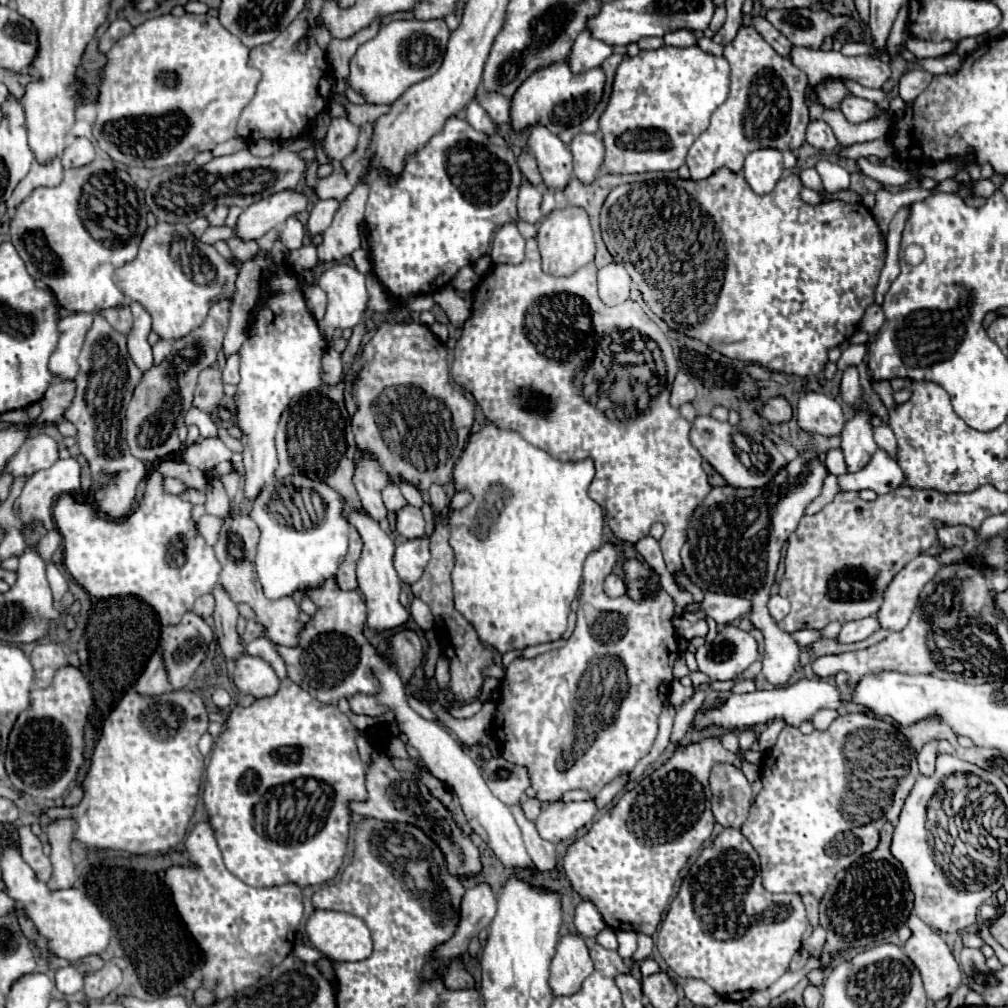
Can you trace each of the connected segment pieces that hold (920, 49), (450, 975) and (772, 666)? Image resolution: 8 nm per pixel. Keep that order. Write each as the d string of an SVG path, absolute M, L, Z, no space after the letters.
M909 36L908 41L906 41L906 47L908 47L908 51L912 55L924 59L924 57L940 57L940 55L950 53L950 49L954 47L954 43L952 41L934 43L934 41L924 41L924 39Z
M454 959L444 977L444 985L448 989L470 989L474 987L474 977L466 971L462 959Z
M798 453L796 459L788 461L770 479L770 483L764 485L764 489L736 489L732 485L714 487L712 493L706 497L704 505L692 515L688 543L682 549L684 573L702 591L740 593L742 597L752 597L752 613L748 617L756 625L756 629L764 633L762 675L774 687L786 685L794 675L800 663L800 647L786 631L782 631L772 621L766 603L774 585L780 549L790 533L796 531L798 521L806 513L806 507L822 493L826 475L828 469L818 459L818 455L806 459L802 453Z

